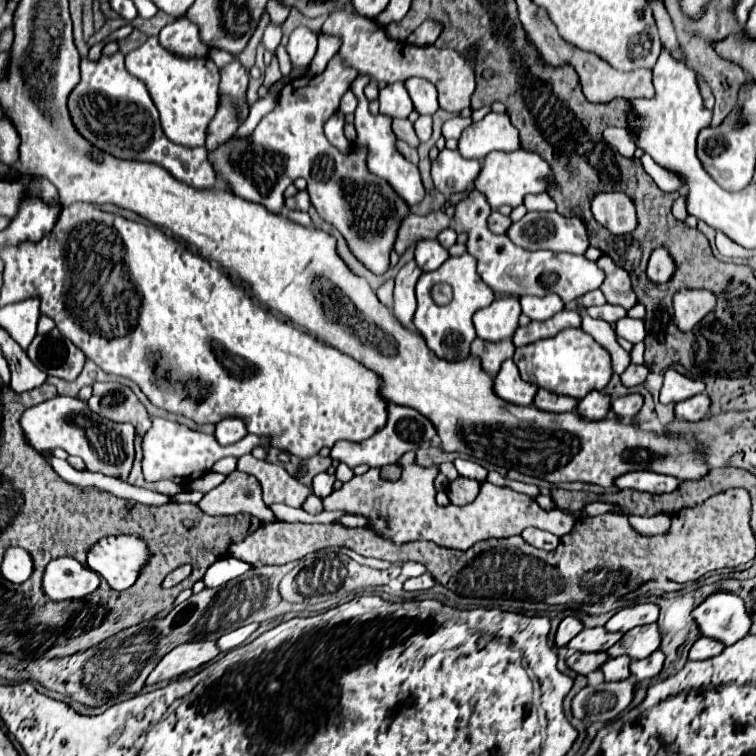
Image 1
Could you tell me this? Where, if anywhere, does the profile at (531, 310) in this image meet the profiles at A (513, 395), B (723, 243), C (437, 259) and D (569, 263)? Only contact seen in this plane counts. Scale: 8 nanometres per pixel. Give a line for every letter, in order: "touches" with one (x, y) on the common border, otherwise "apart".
A: apart
B: apart
C: apart
D: touches (544, 296)

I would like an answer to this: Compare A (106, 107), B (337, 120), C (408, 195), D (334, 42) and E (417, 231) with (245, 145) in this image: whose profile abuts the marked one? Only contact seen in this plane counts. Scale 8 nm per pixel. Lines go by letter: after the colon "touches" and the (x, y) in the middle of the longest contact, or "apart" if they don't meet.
A: touches (213, 167)
B: touches (331, 142)
C: touches (384, 181)
D: touches (323, 70)
E: touches (397, 229)

